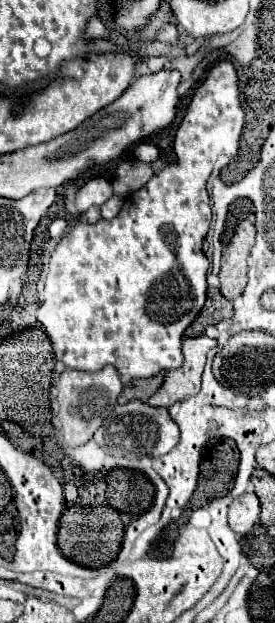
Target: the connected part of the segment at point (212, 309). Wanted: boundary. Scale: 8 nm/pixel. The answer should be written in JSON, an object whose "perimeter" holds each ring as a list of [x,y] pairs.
{"perimeter":[[[208,288],[208,296],[206,296],[206,304],[200,312],[200,316],[188,326],[188,332],[186,336],[192,338],[192,336],[200,336],[206,326],[210,324],[218,324],[220,320],[226,320],[226,318],[232,318],[234,310],[232,310],[232,302],[226,300],[218,288]]]}

